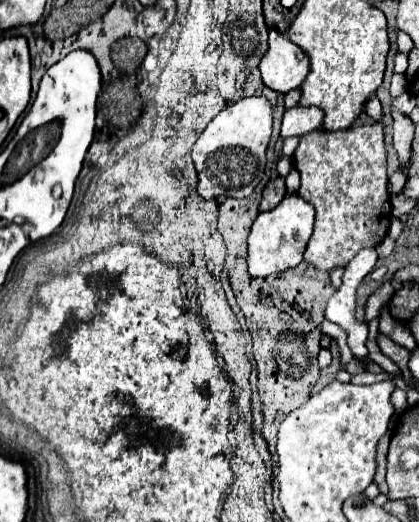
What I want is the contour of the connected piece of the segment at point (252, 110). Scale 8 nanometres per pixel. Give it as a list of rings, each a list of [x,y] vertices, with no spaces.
[[[245,97],[217,113],[193,145],[191,159],[197,171],[197,193],[203,199],[219,195],[243,199],[253,193],[265,175],[265,149],[271,139],[271,103],[263,97]]]

